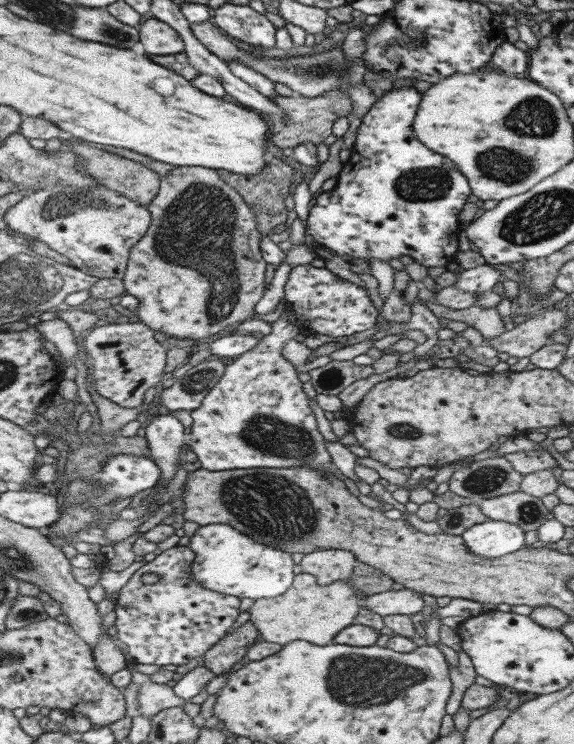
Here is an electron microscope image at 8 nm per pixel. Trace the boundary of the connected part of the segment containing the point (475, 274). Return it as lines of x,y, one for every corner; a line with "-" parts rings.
452,261
449,264
448,271
460,272
454,285
466,292
480,293
491,290
493,286
496,286
498,282
504,279
502,272
489,263
482,264
482,266
476,266
476,268
470,268
469,270
464,270
459,264

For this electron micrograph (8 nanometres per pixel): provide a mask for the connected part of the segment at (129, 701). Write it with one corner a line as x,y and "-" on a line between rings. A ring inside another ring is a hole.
131,671
131,684
123,688
126,703
126,716
134,718
146,715
152,718
166,708
184,707
186,699
174,693
167,684
155,684
149,676

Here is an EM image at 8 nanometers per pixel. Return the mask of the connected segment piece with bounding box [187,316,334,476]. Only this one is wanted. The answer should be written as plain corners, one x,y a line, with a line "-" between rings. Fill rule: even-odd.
284,316
280,320
271,323
272,331
266,336
262,336
261,340
252,348
241,354
236,358
232,358
226,363
224,368
224,374
220,376
220,380
216,382
216,386
212,387
212,390
205,396
200,409
191,412
193,418
193,424
190,427
190,433
187,436
188,444
194,454
197,456
198,465
206,470
220,471
220,470
238,470
238,469
250,469
250,468
300,468
300,466
308,466
312,470
318,470
320,474
324,476
332,476
334,474
334,463
332,463
332,457
326,447
326,439
322,437
320,430
318,429
318,423
316,423
316,414
310,407
311,402
302,388
303,382
299,379
298,372
294,369
294,365
290,364
284,354
282,354
282,346
290,339
299,339
300,327
290,323
288,319
284,319

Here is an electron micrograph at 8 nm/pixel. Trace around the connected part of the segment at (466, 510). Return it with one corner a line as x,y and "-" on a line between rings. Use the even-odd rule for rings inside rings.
470,503
469,505
462,505
447,510
446,514
437,518
436,522
442,532
451,535
461,535
464,530
468,530
475,524
486,522
488,519
488,515
482,513
479,505

